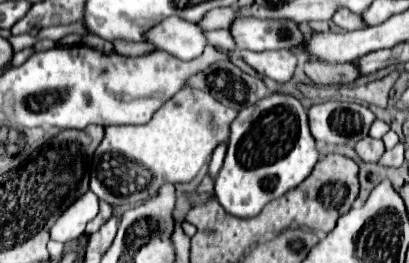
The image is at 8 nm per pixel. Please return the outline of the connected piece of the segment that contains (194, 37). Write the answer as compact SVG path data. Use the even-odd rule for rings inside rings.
M178 16L162 20L160 24L144 32L144 38L148 44L154 44L156 48L180 60L196 58L200 50L204 50L204 46L208 44L200 26L188 20L180 20Z

